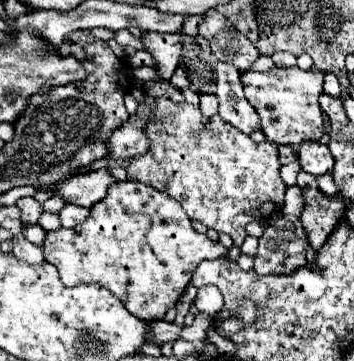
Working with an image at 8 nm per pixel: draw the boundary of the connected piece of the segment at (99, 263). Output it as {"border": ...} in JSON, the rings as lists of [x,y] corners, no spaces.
{"border":[[[134,180],[112,184],[108,188],[108,194],[90,208],[90,216],[82,224],[48,232],[44,242],[44,258],[58,268],[66,286],[80,282],[98,282],[106,286],[128,308],[130,314],[146,322],[164,318],[166,310],[178,302],[178,298],[190,284],[192,274],[202,260],[216,260],[226,254],[226,246],[212,242],[206,234],[198,234],[192,228],[192,222],[178,200]]]}

